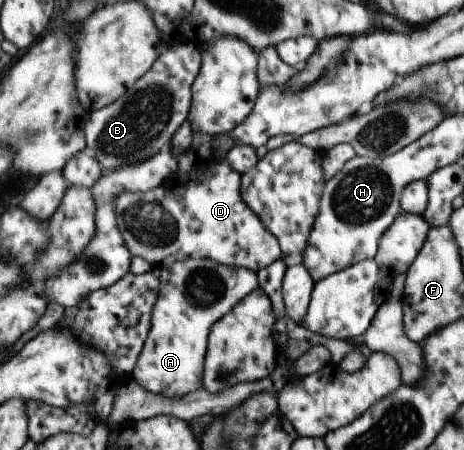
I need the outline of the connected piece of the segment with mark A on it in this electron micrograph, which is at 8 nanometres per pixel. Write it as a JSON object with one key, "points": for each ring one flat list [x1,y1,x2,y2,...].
{"points":[[185,258,158,272,158,295,150,314,149,332,128,377,148,393,178,397,202,387,202,370,210,328,249,293,258,289,256,273,240,266,225,266,208,258]]}

